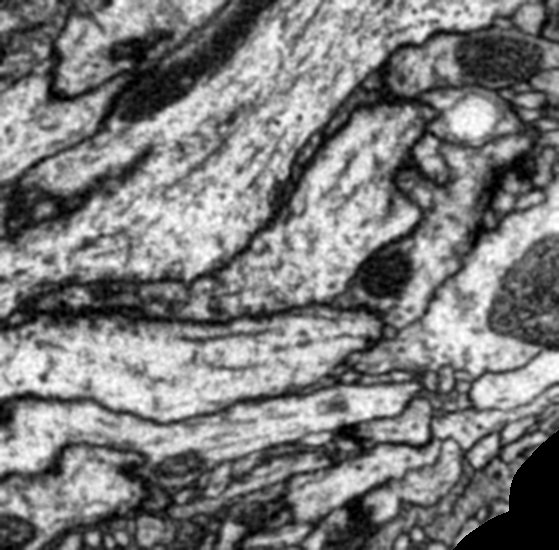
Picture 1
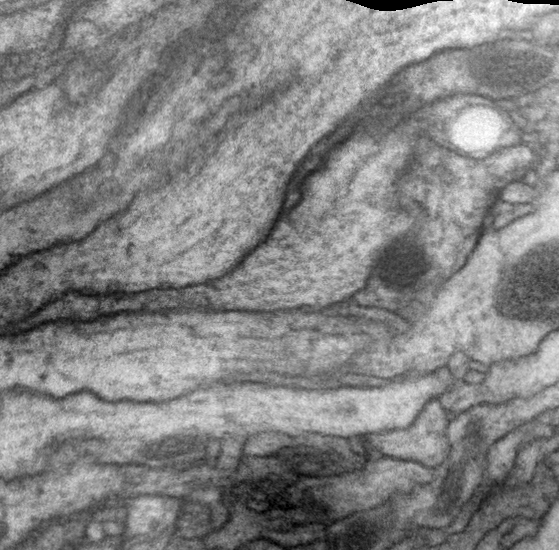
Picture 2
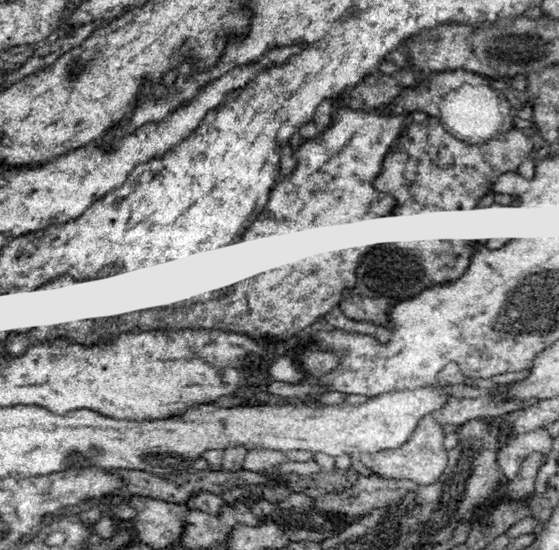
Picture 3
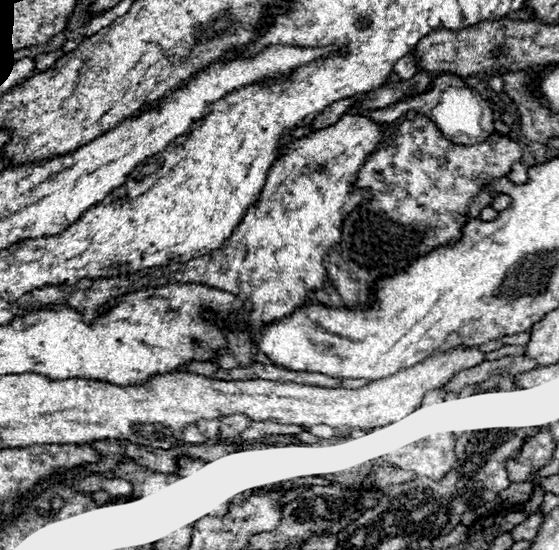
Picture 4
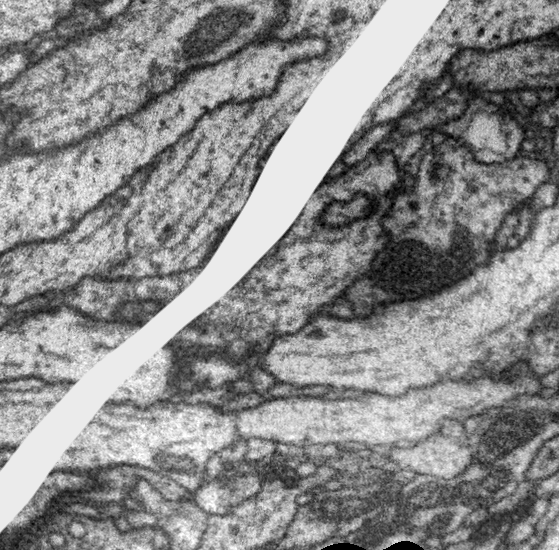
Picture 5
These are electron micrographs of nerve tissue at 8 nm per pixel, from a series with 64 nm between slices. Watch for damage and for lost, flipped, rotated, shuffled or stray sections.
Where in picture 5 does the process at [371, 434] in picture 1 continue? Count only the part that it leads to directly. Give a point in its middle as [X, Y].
[446, 455]

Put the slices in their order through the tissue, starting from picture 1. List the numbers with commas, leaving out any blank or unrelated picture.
1, 2, 3, 4, 5

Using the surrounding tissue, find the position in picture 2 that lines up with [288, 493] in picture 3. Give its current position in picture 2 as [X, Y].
[296, 477]

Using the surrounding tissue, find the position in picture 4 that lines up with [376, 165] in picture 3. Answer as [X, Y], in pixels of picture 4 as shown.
[364, 158]

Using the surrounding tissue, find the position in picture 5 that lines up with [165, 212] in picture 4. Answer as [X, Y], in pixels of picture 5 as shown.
[152, 225]

